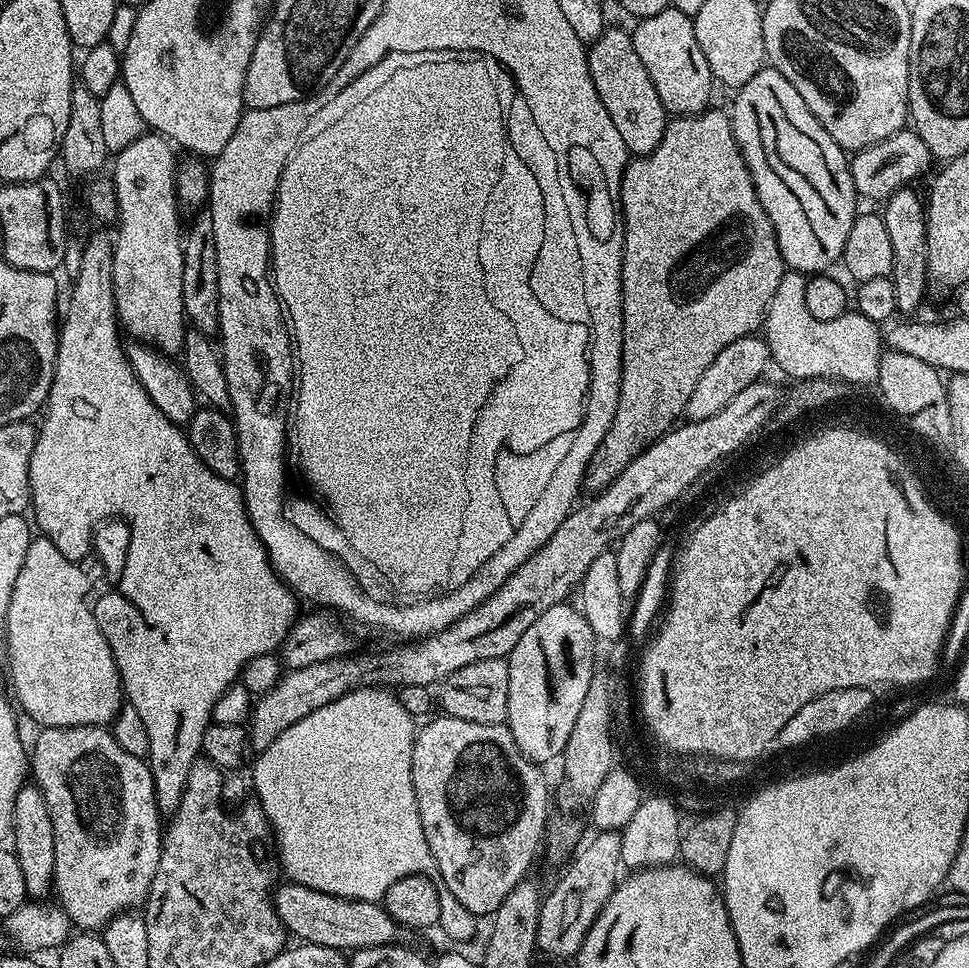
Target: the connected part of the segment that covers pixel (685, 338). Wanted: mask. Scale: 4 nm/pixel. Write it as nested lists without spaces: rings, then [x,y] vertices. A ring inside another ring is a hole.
[[[705,110],[697,116],[678,116],[669,119],[662,134],[662,142],[650,153],[649,156],[638,156],[629,159],[624,167],[624,173],[620,179],[620,214],[624,225],[624,257],[620,263],[620,305],[622,306],[622,322],[624,323],[624,341],[622,342],[622,362],[620,363],[620,393],[618,394],[618,410],[614,414],[614,422],[602,438],[598,450],[590,458],[588,471],[584,473],[583,487],[589,488],[589,493],[599,494],[608,485],[614,482],[618,474],[632,459],[636,453],[644,451],[645,447],[653,440],[660,439],[665,432],[669,431],[677,423],[676,416],[685,415],[690,394],[694,394],[694,386],[698,386],[698,378],[702,378],[706,366],[730,346],[730,342],[738,342],[738,338],[751,336],[761,331],[764,317],[767,314],[770,300],[778,290],[778,282],[781,282],[786,271],[784,259],[780,256],[778,242],[774,234],[774,226],[762,210],[762,202],[758,202],[758,194],[754,190],[754,182],[750,170],[740,153],[732,121],[729,113],[712,112]]]

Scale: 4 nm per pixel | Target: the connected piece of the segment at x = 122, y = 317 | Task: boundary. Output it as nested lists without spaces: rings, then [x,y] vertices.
[[[146,132],[119,151],[112,164],[119,206],[118,232],[114,234],[112,249],[116,319],[133,341],[165,354],[183,349],[186,331],[182,306],[183,235],[176,195],[178,165],[173,151],[165,137]]]

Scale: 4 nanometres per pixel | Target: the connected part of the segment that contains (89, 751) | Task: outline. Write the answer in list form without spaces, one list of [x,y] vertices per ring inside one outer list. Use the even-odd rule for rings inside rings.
[[[91,724],[73,728],[41,727],[39,731],[40,733],[36,736],[36,745],[30,748],[30,776],[36,789],[42,794],[42,798],[46,798],[46,810],[50,812],[50,826],[54,826],[54,874],[52,875],[54,896],[77,929],[100,930],[121,912],[135,909],[147,901],[148,891],[154,882],[154,874],[158,870],[162,843],[162,820],[160,824],[162,816],[156,807],[152,771],[141,757],[126,754],[126,750],[122,750],[122,746],[118,746],[118,742],[112,737],[112,733],[107,727]]]

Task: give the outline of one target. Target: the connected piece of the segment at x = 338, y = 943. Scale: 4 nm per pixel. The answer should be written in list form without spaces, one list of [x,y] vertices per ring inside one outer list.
[[[291,882],[277,883],[272,893],[272,909],[284,923],[285,933],[292,932],[297,941],[321,944],[327,948],[355,950],[394,944],[401,939],[402,929],[379,903],[370,900],[347,900],[310,886]]]

